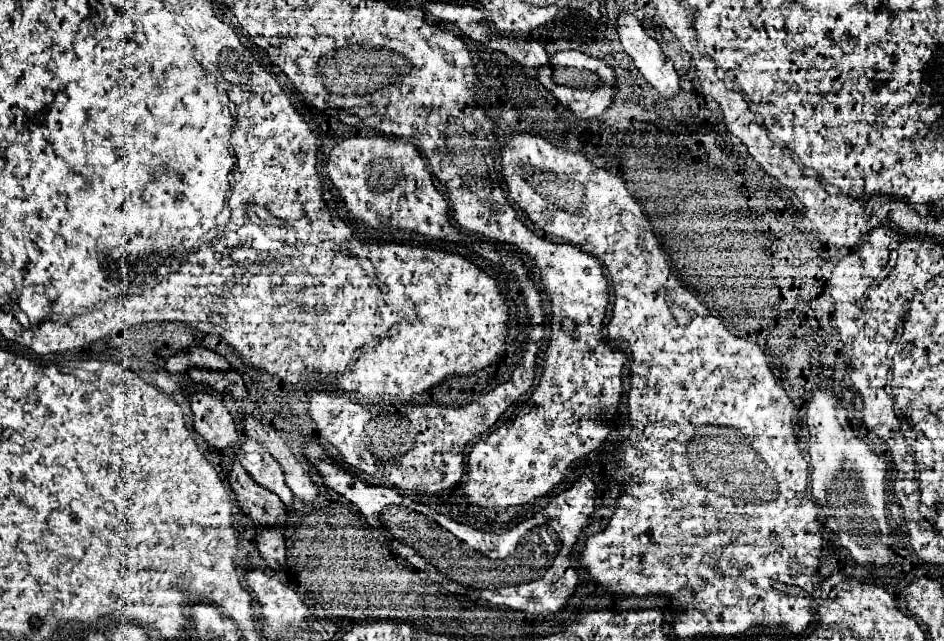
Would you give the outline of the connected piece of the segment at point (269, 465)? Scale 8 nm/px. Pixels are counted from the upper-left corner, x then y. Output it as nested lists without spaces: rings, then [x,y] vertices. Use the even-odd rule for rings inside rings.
[[[248,439],[246,443],[240,445],[236,457],[258,485],[276,493],[284,505],[290,507],[294,503],[294,495],[288,489],[288,485],[284,483],[284,473],[282,473],[280,465],[268,455],[268,451],[262,445]]]

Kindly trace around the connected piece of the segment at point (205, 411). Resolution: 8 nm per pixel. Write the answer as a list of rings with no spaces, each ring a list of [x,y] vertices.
[[[196,393],[192,397],[194,429],[204,441],[216,449],[230,449],[238,441],[238,429],[220,399],[208,393]]]

